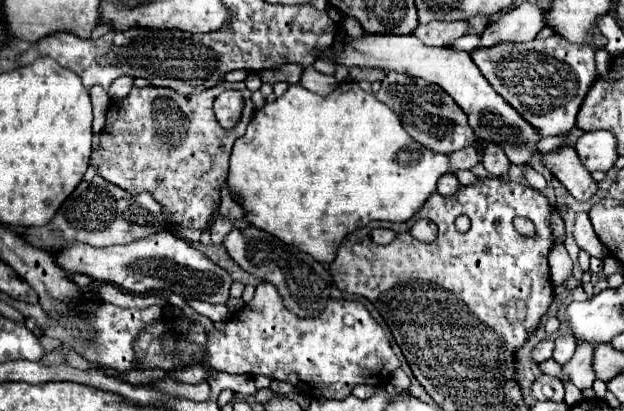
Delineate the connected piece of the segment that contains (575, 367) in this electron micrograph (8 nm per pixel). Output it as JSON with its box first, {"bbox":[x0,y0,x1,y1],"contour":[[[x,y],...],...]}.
{"bbox":[561,342,595,392],"contour":[[[577,342],[577,350],[575,356],[563,364],[563,378],[561,382],[571,380],[573,386],[577,386],[581,392],[591,388],[595,376],[593,376],[593,368],[591,368],[591,354],[593,354],[593,344],[587,342]]]}

